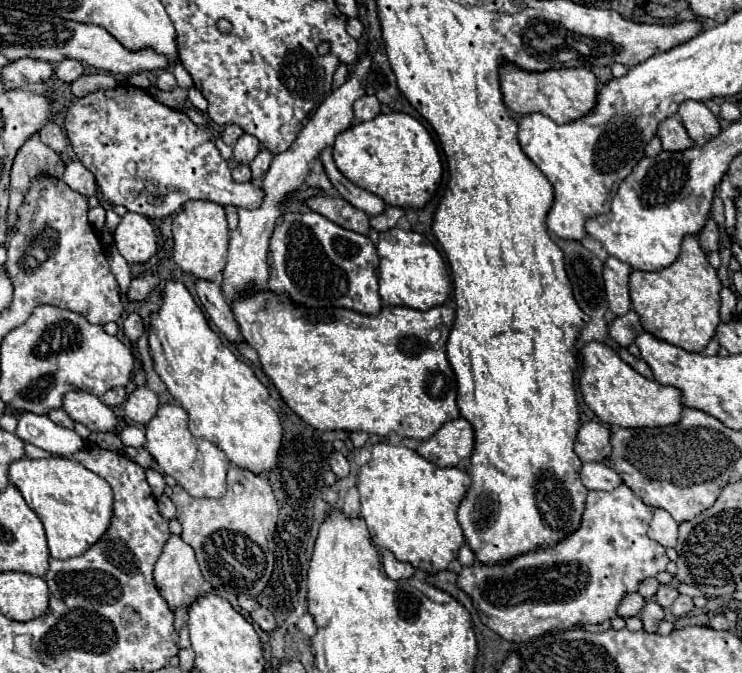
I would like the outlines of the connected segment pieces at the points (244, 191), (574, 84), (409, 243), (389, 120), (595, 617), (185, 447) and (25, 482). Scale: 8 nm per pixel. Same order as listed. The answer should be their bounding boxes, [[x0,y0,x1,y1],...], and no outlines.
[[64,84,264,218],[502,64,598,124],[378,228,450,312],[334,112,442,208],[458,484,670,642],[146,404,230,498],[8,456,112,558]]

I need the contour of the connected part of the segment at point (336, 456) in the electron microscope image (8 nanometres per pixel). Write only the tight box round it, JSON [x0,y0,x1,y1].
[330,452,350,478]

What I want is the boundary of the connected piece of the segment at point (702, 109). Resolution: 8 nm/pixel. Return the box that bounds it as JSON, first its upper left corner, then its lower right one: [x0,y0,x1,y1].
[678,100,720,146]

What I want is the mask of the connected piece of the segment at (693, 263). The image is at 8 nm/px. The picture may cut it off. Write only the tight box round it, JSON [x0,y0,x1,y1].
[630,236,722,352]

